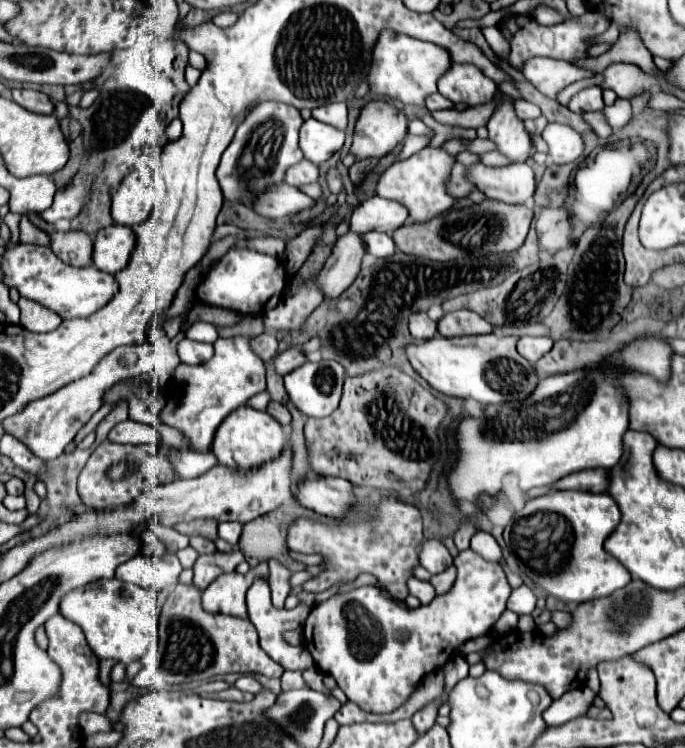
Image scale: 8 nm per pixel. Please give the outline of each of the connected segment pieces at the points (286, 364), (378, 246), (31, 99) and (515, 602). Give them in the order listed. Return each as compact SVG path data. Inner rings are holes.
M286 349L284 353L280 353L276 359L274 359L274 367L280 375L286 375L290 373L292 369L300 367L302 363L306 363L306 355L302 353L302 349Z
M370 231L362 237L364 245L366 245L366 251L372 253L374 257L390 257L394 255L396 247L394 247L394 241L392 237L388 237L386 233L378 233L378 231Z
M12 89L12 99L32 111L32 113L42 113L42 115L50 115L54 111L54 103L40 91L32 91L32 89Z
M520 585L518 589L512 591L510 599L508 599L508 609L524 615L524 613L532 613L536 607L536 595L532 593L532 589L528 585Z

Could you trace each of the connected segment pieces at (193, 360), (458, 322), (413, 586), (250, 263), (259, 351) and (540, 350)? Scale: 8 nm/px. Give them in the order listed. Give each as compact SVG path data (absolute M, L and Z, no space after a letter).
M184 337L178 343L178 357L182 363L200 365L200 363L206 363L212 355L214 355L214 349L210 343L198 343L198 341L192 341L188 337Z
M460 309L450 311L438 321L438 333L444 337L460 337L460 335L482 335L492 333L492 325L476 315L474 311Z
M412 577L408 581L408 589L410 589L410 595L420 599L420 603L430 603L436 597L436 591L434 591L430 581L420 581L420 579Z
M232 247L224 257L220 257L204 275L202 283L196 287L196 297L202 303L232 309L244 315L262 315L272 307L270 301L280 301L286 283L286 267L280 259L252 251L248 247Z
M262 333L262 335L254 337L254 339L250 341L250 345L252 345L252 351L254 351L262 361L274 359L276 349L278 349L278 341L276 341L276 337L270 335L270 333Z
M520 337L518 341L518 353L528 359L530 363L538 361L542 355L546 355L552 349L554 341L550 337Z

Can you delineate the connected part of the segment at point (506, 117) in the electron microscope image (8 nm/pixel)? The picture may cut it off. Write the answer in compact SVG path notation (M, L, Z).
M500 99L490 121L488 135L498 145L498 151L504 153L510 161L526 161L528 151L532 147L530 135L524 127L524 121L518 119L514 111L514 103L510 99Z

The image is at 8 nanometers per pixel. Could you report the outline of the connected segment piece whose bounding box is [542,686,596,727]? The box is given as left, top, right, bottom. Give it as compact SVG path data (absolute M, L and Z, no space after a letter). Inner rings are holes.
M587 686L566 691L560 699L553 700L552 704L542 714L544 721L552 725L568 723L570 719L582 717L594 703L596 693Z

